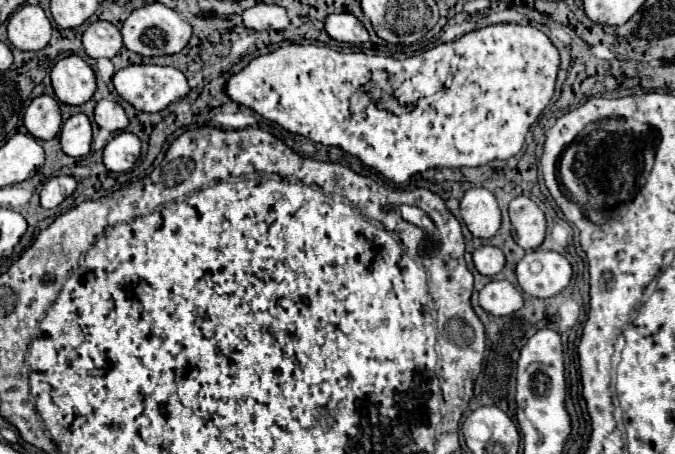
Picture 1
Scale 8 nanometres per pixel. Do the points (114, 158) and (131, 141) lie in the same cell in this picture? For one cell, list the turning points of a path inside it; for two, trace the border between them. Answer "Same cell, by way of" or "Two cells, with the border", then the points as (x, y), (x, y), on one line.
Same cell, by way of (117, 147)

